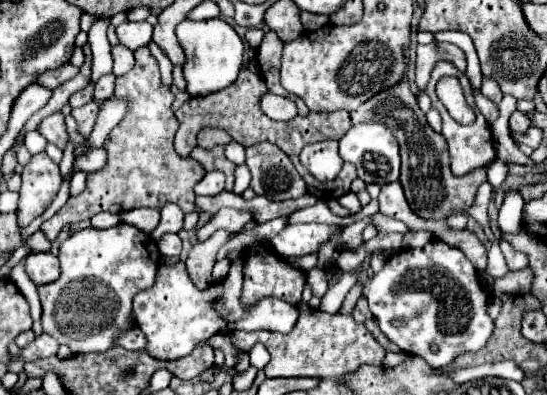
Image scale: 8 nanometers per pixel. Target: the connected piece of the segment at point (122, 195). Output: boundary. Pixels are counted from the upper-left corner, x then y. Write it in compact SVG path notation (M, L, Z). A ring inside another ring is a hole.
M148 46L134 52L136 66L116 78L114 96L130 100L126 118L110 132L104 148L108 152L108 162L102 170L88 174L86 190L78 196L68 198L64 208L46 220L40 230L48 240L54 240L62 226L88 220L94 214L106 210L118 214L120 210L134 208L156 208L160 210L166 202L178 204L186 214L194 210L194 186L204 178L204 168L192 158L180 158L174 152L174 136L178 132L178 120L172 112L174 94L168 86L160 82L160 70L156 58L150 54ZM110 178L110 182L108 182Z

